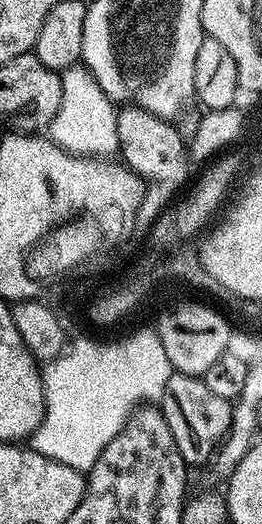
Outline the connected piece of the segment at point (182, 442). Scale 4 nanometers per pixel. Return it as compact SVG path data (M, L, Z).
M173 373L169 377L161 410L165 421L169 421L169 433L173 433L173 441L177 441L177 449L181 449L181 457L188 465L206 464L214 455L219 442L231 428L232 406L232 400L217 397L217 393L213 393L198 375Z

